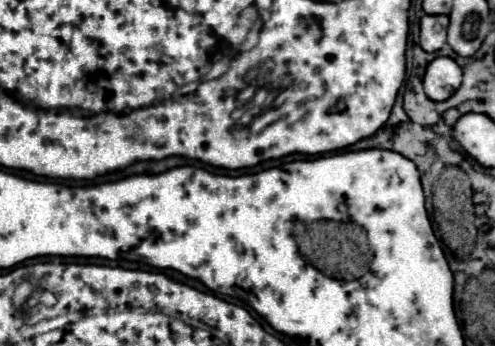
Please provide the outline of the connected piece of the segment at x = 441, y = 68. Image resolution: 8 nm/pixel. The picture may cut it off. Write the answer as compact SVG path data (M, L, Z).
M436 57L424 73L424 91L432 101L446 101L462 83L462 69L450 57Z

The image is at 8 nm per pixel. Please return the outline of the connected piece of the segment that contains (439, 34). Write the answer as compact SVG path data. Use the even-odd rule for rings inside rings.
M424 15L420 19L420 47L428 53L438 51L446 43L446 29L446 15Z

